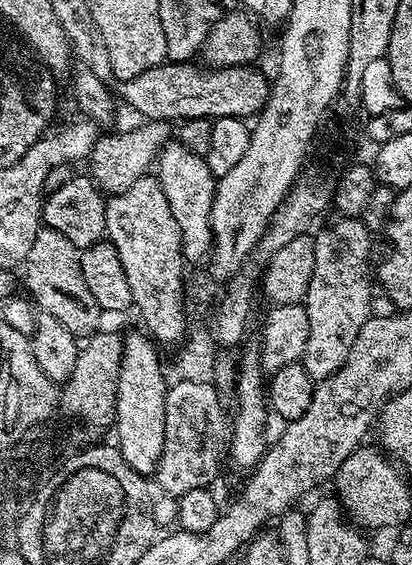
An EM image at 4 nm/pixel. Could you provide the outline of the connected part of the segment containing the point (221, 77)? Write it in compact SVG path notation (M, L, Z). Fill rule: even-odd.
M165 62L156 68L142 70L129 80L119 81L118 96L144 120L172 120L183 122L217 116L255 117L268 102L269 77L264 77L256 66L242 68L209 68L196 62Z

